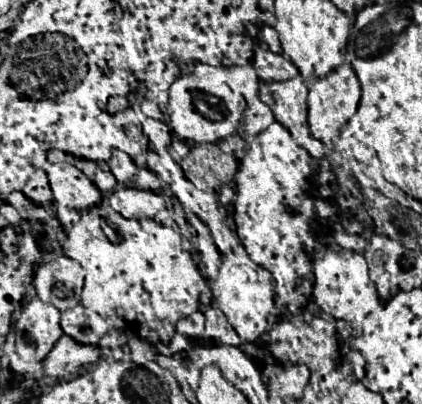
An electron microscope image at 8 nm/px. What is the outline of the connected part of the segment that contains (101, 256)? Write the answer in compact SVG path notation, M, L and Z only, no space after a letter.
M100 205L88 209L82 219L70 229L64 253L86 269L84 287L80 291L82 305L94 309L104 317L122 319L130 325L140 325L142 331L138 333L150 337L150 343L170 341L176 335L178 321L200 307L200 295L208 287L208 281L202 275L196 257L188 251L188 245L178 231L146 217L126 219L112 209Z

